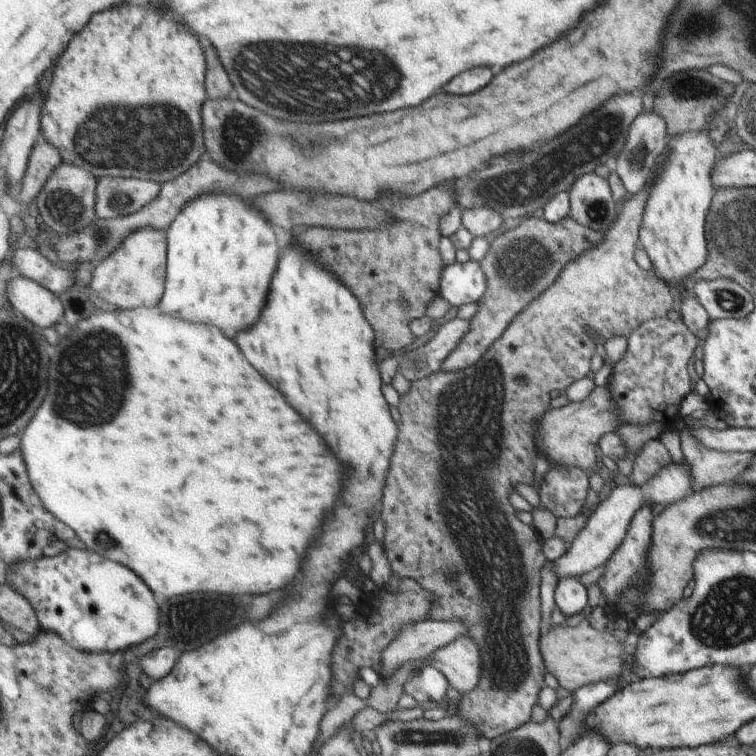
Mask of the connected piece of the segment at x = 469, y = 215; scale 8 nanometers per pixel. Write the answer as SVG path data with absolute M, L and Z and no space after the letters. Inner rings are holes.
M486 204L461 210L461 221L464 228L469 230L474 238L477 236L493 237L500 226L503 226L503 219L498 212Z

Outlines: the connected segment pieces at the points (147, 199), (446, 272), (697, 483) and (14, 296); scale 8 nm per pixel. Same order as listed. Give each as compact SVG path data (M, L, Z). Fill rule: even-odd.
M101 178L97 211L102 219L128 216L158 200L161 193L162 186L151 180Z
M478 261L454 262L444 266L439 280L439 296L451 306L459 308L468 302L479 302L486 289L485 274Z
M680 431L680 440L693 478L691 491L737 482L753 457L753 453L707 449L697 442L690 431Z
M18 269L14 274L18 275L8 282L8 286L9 297L16 310L42 328L52 328L64 321L66 308L55 291L22 277Z

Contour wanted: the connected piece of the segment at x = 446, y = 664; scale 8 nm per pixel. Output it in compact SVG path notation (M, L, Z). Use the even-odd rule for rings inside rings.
M462 635L455 638L432 651L424 659L445 676L449 686L460 693L468 692L479 684L482 674L481 654L470 637Z

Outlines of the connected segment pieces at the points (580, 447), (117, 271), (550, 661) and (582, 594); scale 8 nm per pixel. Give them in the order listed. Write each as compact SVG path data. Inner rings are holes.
M606 385L606 386L595 386L593 390L590 392L589 396L586 396L581 401L578 402L573 402L570 401L568 405L563 406L559 409L551 409L546 411L543 417L539 419L537 422L537 432L535 433L535 439L537 440L537 450L538 449L538 441L539 440L544 440L544 452L552 459L553 466L554 465L562 465L563 467L576 467L582 471L587 470L588 468L595 468L594 464L597 464L596 462L596 448L598 448L598 434L608 434L608 433L614 433L619 426L622 426L621 424L621 416L619 415L619 412L617 411L617 408L615 407L615 400L613 399L613 396L611 395L611 388Z
M144 229L140 232L134 233L132 236L129 236L125 243L122 245L120 250L117 250L109 259L106 259L104 262L101 262L97 265L95 270L93 280L90 283L91 288L95 291L100 297L102 297L110 304L115 304L118 309L134 310L139 309L140 307L152 307L160 309L161 302L164 302L165 294L167 293L167 276L169 273L169 235L168 231L161 231L158 229Z
M586 620L577 626L551 624L539 638L539 651L545 668L556 677L559 686L567 690L575 691L590 683L620 678L622 662L633 667L632 650L625 646L625 642L616 642L608 631L592 628Z
M578 577L559 578L555 590L555 606L566 616L578 614L588 604L586 587Z

